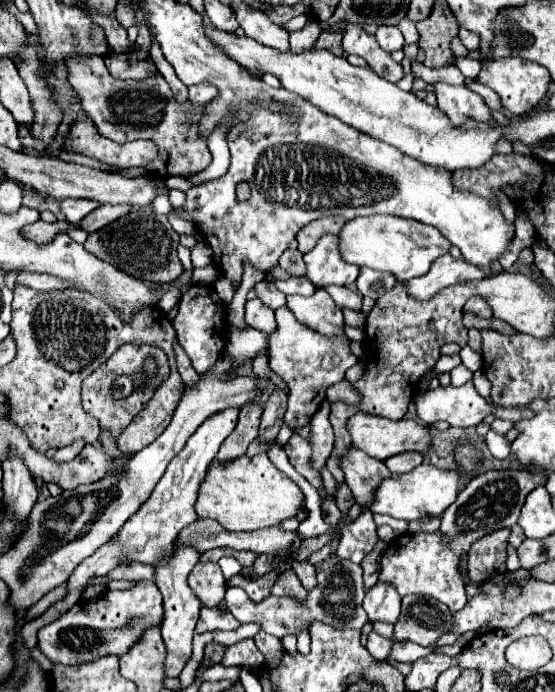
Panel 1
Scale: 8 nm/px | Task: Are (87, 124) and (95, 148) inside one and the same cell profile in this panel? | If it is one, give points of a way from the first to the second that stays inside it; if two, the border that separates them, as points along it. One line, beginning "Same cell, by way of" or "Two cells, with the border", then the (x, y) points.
Same cell, by way of (90, 136)

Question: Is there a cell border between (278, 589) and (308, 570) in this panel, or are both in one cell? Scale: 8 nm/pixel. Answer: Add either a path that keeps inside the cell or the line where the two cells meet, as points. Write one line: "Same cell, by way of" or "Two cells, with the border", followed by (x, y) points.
Two cells, with the border (292, 569), (294, 569), (294, 572), (296, 572), (296, 574), (298, 575), (298, 578), (300, 579), (302, 586), (304, 586), (304, 588), (308, 591)

